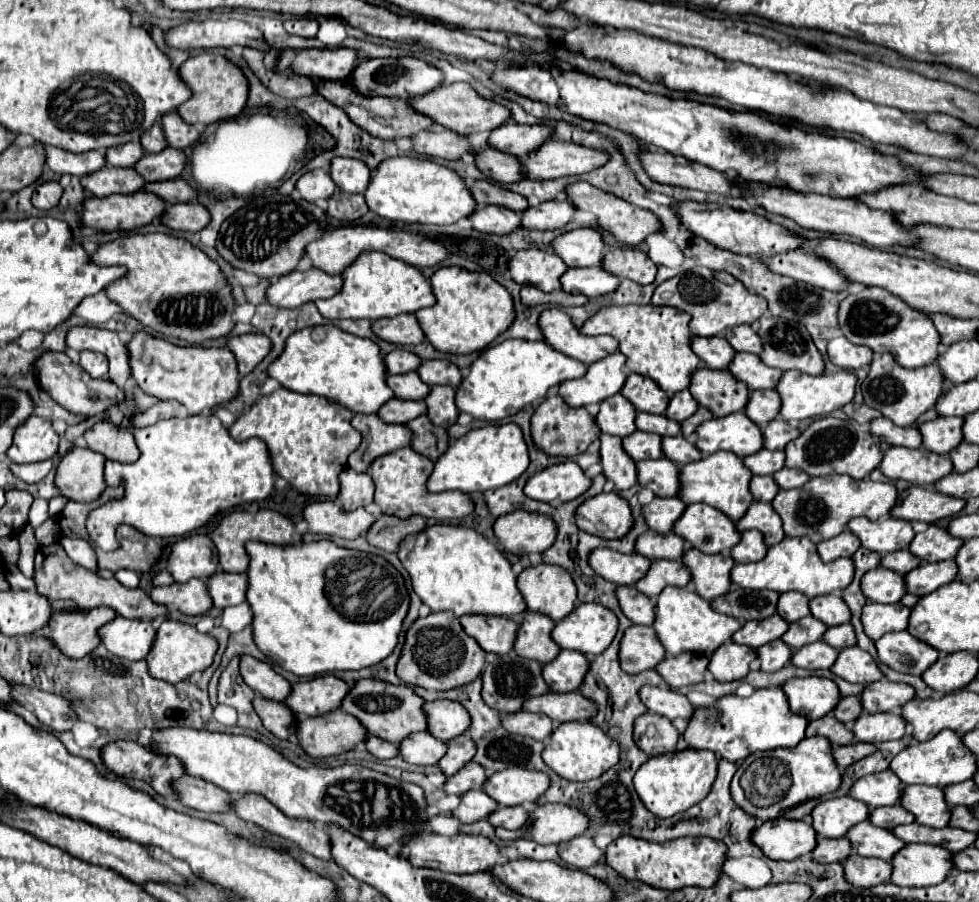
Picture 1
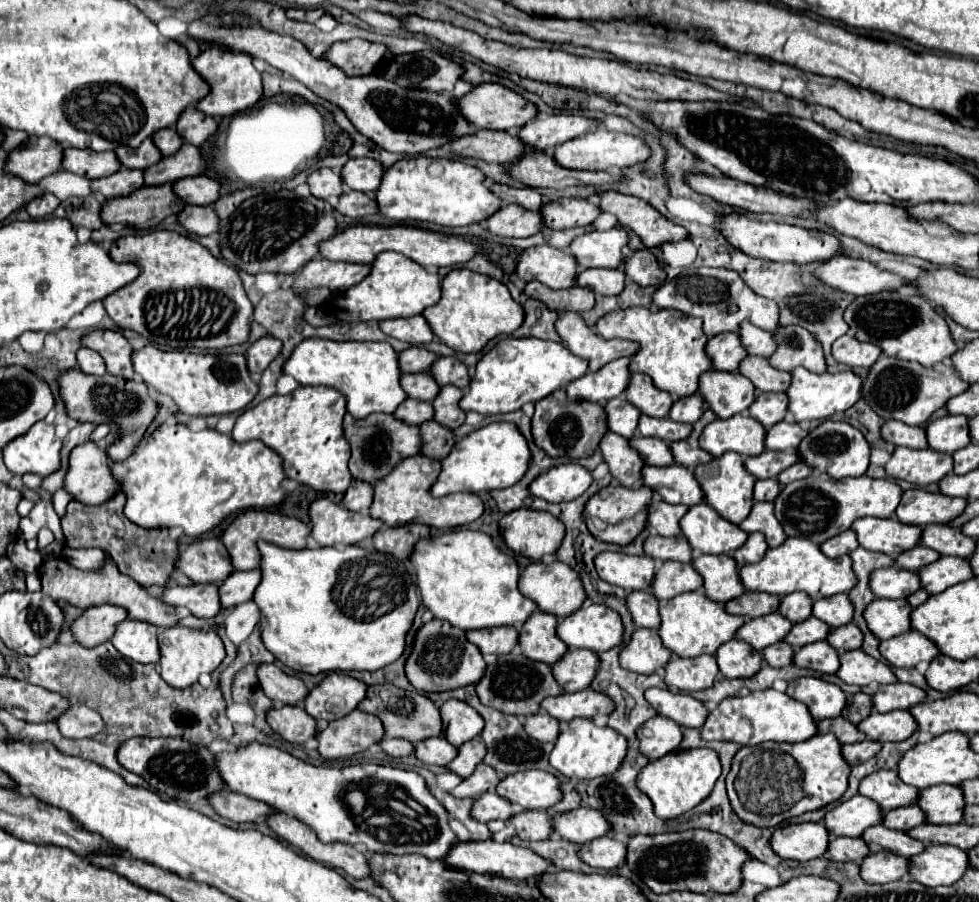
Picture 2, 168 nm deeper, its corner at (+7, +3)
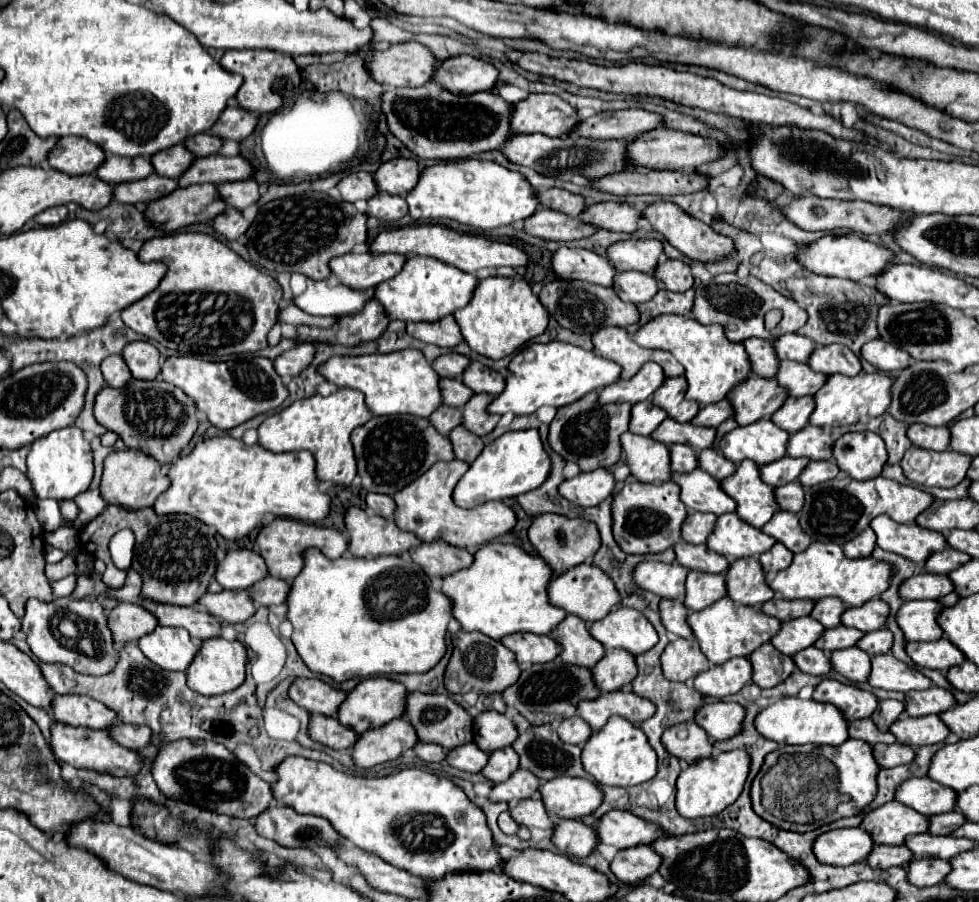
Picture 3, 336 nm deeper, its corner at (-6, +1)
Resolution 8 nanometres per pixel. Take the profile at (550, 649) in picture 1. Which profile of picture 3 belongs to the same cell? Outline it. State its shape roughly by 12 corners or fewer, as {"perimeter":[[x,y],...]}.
{"perimeter":[[567,616],[551,636],[567,664],[593,668],[605,656],[587,622]]}

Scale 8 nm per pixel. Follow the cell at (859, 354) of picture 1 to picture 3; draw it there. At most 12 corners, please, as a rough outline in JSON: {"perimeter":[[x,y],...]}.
{"perimeter":[[881,338],[867,342],[861,358],[883,372],[907,368],[911,356]]}

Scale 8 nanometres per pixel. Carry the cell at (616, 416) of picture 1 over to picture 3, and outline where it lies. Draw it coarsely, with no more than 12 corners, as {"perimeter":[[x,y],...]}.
{"perimeter":[[649,400],[633,406],[629,430],[651,436],[667,412]]}

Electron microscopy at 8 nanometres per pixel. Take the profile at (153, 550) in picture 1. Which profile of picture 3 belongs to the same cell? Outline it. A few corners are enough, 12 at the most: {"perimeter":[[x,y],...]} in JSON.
{"perimeter":[[109,506],[79,530],[79,548],[127,572],[111,536],[135,534],[141,596],[195,606],[217,568],[209,526],[187,514]]}

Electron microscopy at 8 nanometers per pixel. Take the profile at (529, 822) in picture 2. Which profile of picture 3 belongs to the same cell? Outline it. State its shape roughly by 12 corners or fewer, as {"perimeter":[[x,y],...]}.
{"perimeter":[[561,820],[553,844],[563,854],[587,858],[597,850],[595,828]]}

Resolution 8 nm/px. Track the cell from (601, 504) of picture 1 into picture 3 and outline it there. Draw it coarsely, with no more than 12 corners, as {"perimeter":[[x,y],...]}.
{"perimeter":[[625,484],[613,534],[627,554],[681,540],[679,486]]}

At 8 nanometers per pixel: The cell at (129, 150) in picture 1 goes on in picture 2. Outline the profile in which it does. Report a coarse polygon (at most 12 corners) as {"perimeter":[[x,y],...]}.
{"perimeter":[[150,138],[114,150],[122,166],[144,170],[162,158]]}

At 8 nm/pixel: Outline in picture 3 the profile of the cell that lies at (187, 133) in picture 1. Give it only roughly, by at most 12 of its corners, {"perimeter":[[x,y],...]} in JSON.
{"perimeter":[[237,102],[225,108],[211,130],[241,142],[255,130],[257,114]]}

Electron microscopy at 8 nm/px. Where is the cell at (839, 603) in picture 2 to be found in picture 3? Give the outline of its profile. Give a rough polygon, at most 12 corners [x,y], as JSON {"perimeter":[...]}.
{"perimeter":[[881,598],[847,608],[843,624],[861,632],[885,626],[889,604]]}

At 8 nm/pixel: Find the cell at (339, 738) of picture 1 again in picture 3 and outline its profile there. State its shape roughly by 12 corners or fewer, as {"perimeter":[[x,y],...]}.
{"perimeter":[[399,718],[367,730],[353,746],[353,762],[371,768],[397,760],[419,742]]}

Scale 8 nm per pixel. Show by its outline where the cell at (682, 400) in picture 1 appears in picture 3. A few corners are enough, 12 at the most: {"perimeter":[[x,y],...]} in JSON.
{"perimeter":[[723,400],[703,406],[695,416],[697,426],[717,428],[731,418],[733,406]]}

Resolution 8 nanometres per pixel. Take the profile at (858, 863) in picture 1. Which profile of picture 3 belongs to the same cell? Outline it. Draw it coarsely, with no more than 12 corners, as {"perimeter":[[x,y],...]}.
{"perimeter":[[937,858],[911,860],[907,876],[915,886],[935,886],[951,864]]}

